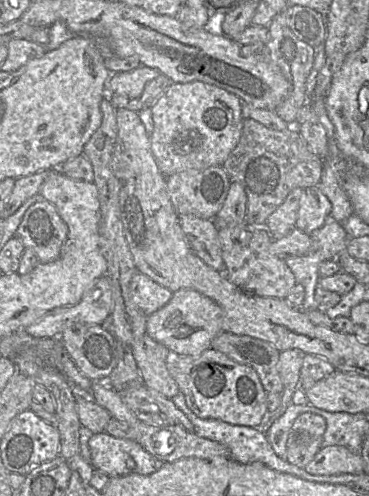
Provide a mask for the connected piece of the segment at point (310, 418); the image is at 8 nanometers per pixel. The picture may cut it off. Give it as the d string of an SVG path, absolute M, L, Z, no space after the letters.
M302 413L294 421L286 444L287 461L305 468L322 448L325 419L315 413Z

